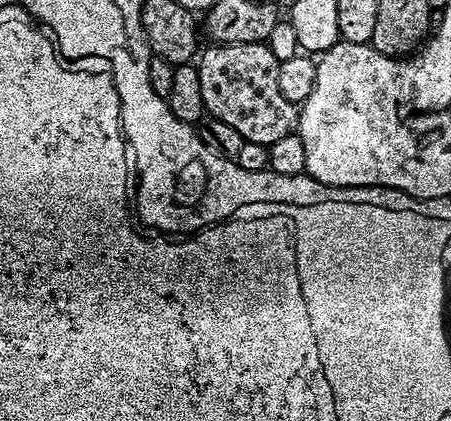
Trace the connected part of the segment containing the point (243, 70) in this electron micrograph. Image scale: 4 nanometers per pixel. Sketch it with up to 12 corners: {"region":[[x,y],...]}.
{"region":[[267,43],[207,45],[205,113],[246,140],[293,135]]}

